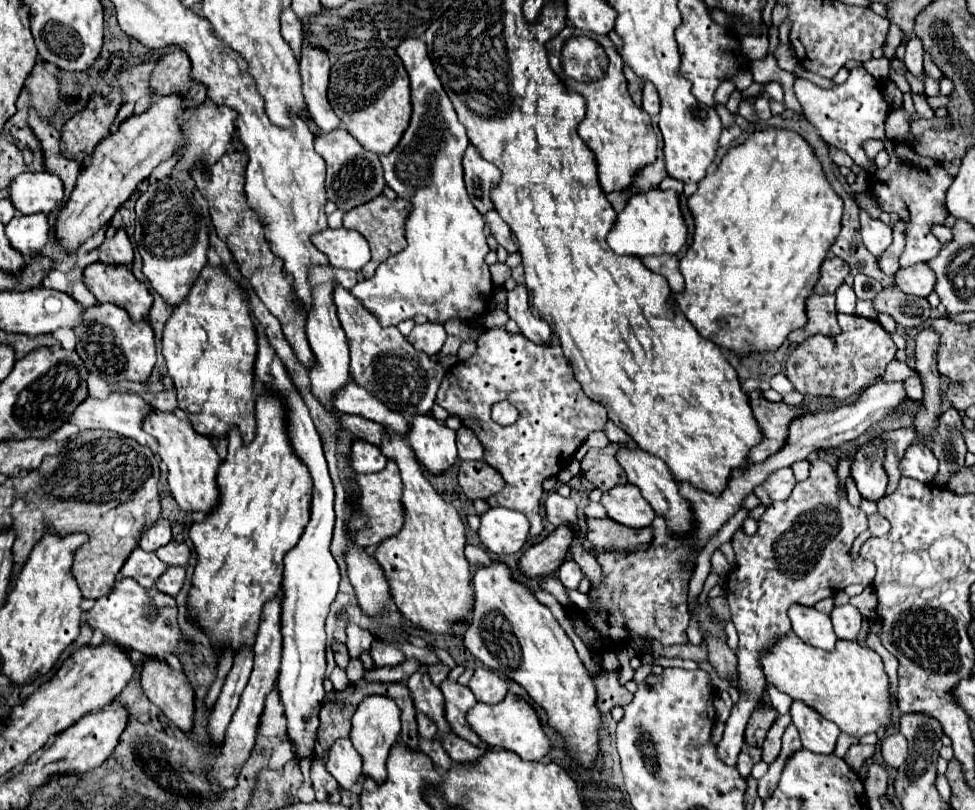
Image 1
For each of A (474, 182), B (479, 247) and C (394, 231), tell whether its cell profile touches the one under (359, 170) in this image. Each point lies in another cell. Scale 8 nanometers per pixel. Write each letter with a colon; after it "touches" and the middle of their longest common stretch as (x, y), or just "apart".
A: apart
B: touches (382, 170)
C: touches (363, 203)

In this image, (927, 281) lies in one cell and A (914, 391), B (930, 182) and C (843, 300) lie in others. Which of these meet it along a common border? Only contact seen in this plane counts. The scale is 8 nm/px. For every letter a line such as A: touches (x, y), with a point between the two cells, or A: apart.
A: apart
B: touches (914, 264)
C: apart

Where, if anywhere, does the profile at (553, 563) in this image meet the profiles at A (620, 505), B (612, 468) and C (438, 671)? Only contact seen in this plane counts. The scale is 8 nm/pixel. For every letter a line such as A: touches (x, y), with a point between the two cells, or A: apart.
A: apart
B: apart
C: apart

